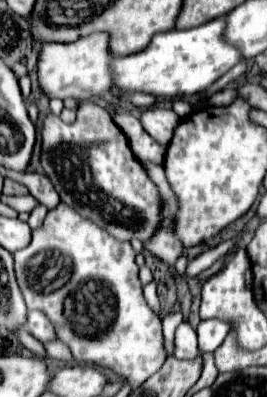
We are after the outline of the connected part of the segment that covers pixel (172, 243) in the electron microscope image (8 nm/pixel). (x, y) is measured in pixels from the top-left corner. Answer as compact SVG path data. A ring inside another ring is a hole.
M144 164L144 168L146 168L148 176L158 184L158 188L162 192L162 200L164 200L162 226L152 236L152 240L144 244L144 248L150 250L152 254L156 254L158 258L162 258L164 262L168 262L170 266L174 266L176 258L182 254L182 242L176 238L176 232L172 230L172 218L176 218L176 194L172 194L172 188L166 180L162 166Z

